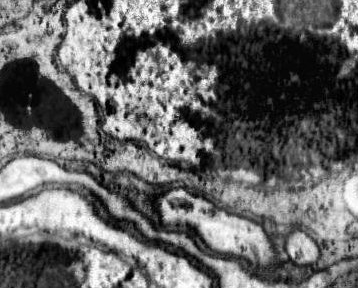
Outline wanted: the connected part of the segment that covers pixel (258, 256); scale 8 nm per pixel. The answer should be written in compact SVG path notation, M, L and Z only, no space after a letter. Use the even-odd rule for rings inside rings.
M171 189L157 199L157 209L159 209L161 221L165 225L167 223L179 223L179 225L193 227L203 237L203 241L217 253L243 257L253 267L267 267L269 263L275 261L273 243L265 235L265 231L259 223L245 219L245 217L239 217L239 215L233 215L233 213L227 213L227 211L215 207L211 201L207 201L201 195L193 195L187 189Z

